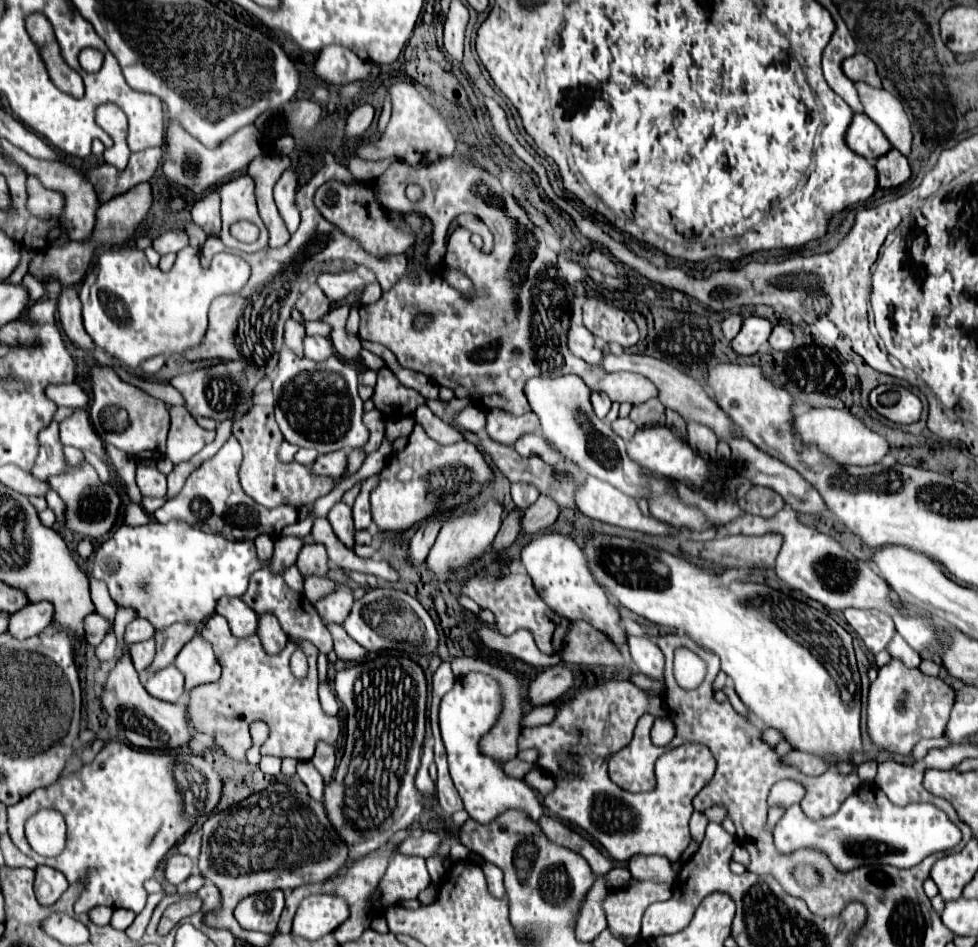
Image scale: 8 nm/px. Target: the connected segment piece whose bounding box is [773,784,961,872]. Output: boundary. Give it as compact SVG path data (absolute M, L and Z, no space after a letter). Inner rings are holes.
M861 784L841 804L837 814L819 822L809 820L799 804L789 806L783 818L777 822L773 836L775 846L781 854L791 854L799 848L817 846L829 856L833 866L843 872L877 862L897 868L911 868L925 860L929 854L953 848L961 842L961 830L937 806L912 803L905 808L899 808L875 784Z

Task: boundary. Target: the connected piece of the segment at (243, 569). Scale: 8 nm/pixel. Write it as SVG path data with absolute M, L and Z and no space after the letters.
M151 520L147 526L121 526L107 542L93 552L91 576L107 584L113 602L119 608L133 608L137 618L145 618L155 630L163 630L175 622L201 624L215 612L215 602L223 596L243 596L249 584L249 576L261 568L269 568L269 560L257 556L251 540L231 542L219 534L203 532L183 520L169 520L165 524Z

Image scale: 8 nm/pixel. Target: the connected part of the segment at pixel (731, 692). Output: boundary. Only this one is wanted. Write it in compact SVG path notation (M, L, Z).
M731 685L726 686L723 691L728 696L729 702L739 712L740 714L747 714L747 710L745 710L745 706L740 700L739 696L736 694L734 688Z

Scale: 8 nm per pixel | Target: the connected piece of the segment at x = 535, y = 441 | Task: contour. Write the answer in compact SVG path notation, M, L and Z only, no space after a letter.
M529 432L525 436L519 436L519 440L513 446L521 456L531 456L531 454L541 456L549 464L557 464L563 460L561 454L553 446L549 446L539 432Z

